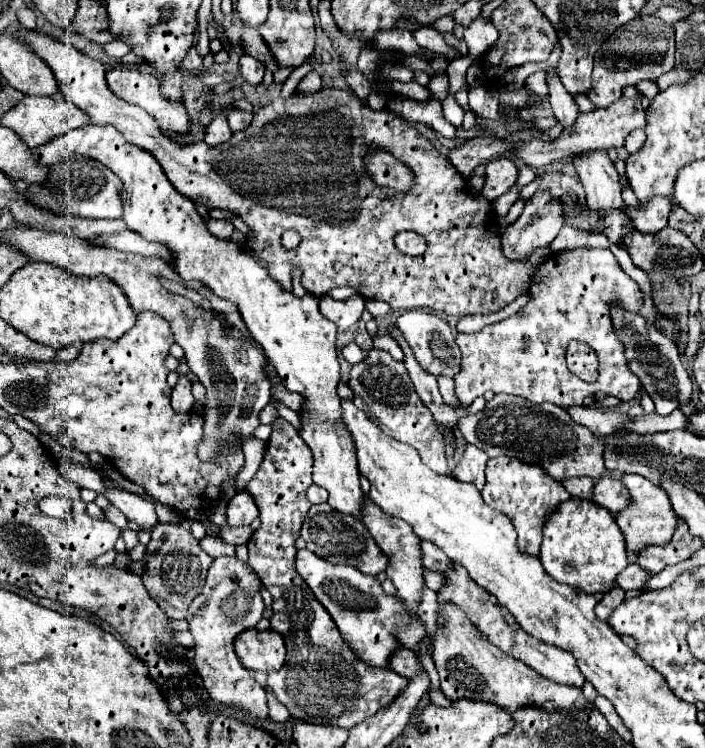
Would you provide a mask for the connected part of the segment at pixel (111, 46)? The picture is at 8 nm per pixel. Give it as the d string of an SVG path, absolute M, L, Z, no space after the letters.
M121 40L109 42L109 44L105 44L103 48L105 48L105 52L111 50L111 56L113 56L113 58L123 58L125 54L129 54L129 46L125 46Z

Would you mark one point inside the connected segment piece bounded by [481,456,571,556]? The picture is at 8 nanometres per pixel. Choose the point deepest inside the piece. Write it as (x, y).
(528, 495)

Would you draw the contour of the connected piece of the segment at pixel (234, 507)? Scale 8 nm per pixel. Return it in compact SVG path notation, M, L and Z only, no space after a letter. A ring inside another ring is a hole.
M245 490L237 492L233 500L227 502L227 514L225 514L227 526L247 526L257 518L257 506L253 504L253 498Z

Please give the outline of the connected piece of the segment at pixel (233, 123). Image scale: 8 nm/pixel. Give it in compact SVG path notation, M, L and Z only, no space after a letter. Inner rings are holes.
M233 108L231 114L227 114L227 122L229 122L229 128L233 132L235 130L243 130L245 126L249 126L251 118L253 118L251 112L243 112L243 110L237 110L237 108Z

